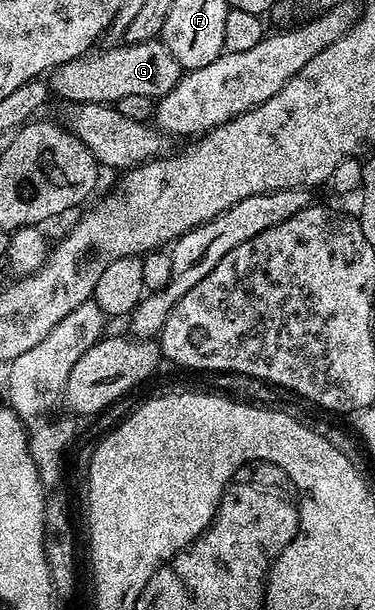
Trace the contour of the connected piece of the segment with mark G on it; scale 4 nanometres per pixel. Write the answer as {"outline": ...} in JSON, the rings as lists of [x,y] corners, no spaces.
{"outline":[[[144,41],[143,43],[118,43],[103,49],[103,53],[76,57],[59,67],[50,69],[47,84],[54,98],[62,97],[62,102],[78,105],[79,103],[99,103],[113,105],[127,95],[147,95],[160,99],[167,95],[179,83],[182,75],[181,64],[171,55],[164,41]]]}

